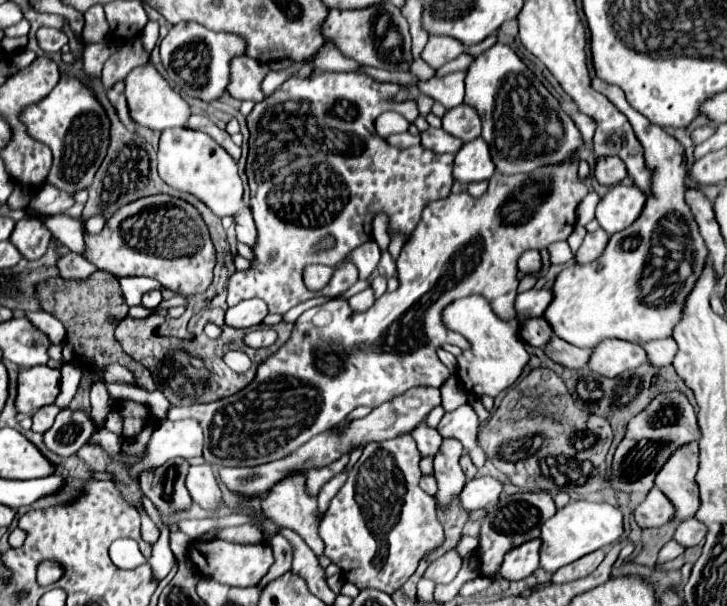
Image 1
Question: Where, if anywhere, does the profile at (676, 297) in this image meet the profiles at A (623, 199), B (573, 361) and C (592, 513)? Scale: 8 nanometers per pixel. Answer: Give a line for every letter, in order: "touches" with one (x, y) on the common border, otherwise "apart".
A: touches (634, 221)
B: touches (572, 343)
C: apart

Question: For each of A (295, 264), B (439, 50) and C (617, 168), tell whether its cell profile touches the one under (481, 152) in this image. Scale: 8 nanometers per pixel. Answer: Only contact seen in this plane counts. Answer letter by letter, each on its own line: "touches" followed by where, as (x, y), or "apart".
A: touches (452, 167)
B: apart
C: apart

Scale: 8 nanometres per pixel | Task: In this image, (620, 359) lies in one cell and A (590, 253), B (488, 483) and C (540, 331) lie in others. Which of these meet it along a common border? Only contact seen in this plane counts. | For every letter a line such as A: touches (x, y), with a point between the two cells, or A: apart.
A: apart
B: apart
C: apart

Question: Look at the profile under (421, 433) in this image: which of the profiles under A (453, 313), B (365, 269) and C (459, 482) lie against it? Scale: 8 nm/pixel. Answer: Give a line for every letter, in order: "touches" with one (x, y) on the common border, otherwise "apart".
A: apart
B: apart
C: touches (440, 447)

